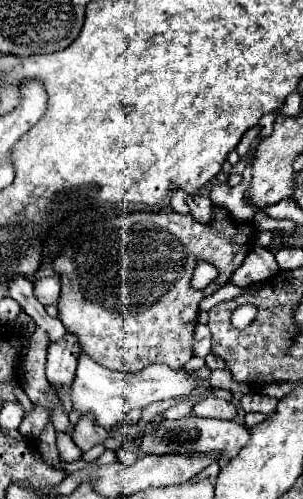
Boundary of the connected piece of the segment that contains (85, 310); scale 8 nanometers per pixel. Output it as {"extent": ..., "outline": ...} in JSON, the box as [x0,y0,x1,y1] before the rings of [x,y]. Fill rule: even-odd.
{"extent":[53,206,257,372],"outline":[[[171,206],[149,212],[101,212],[81,224],[79,236],[71,238],[53,260],[53,268],[61,278],[61,296],[57,302],[59,320],[69,332],[79,336],[83,352],[105,368],[139,372],[151,364],[165,364],[173,370],[181,370],[193,356],[191,344],[201,298],[219,290],[235,268],[241,266],[255,244],[255,234],[257,228],[253,222],[235,222],[227,214],[223,216],[221,206],[215,206],[215,216],[209,224],[197,222],[191,214],[179,214]],[[195,254],[199,254],[199,262],[209,262],[217,266],[219,272],[205,290],[191,288],[191,276],[197,266]]]}

